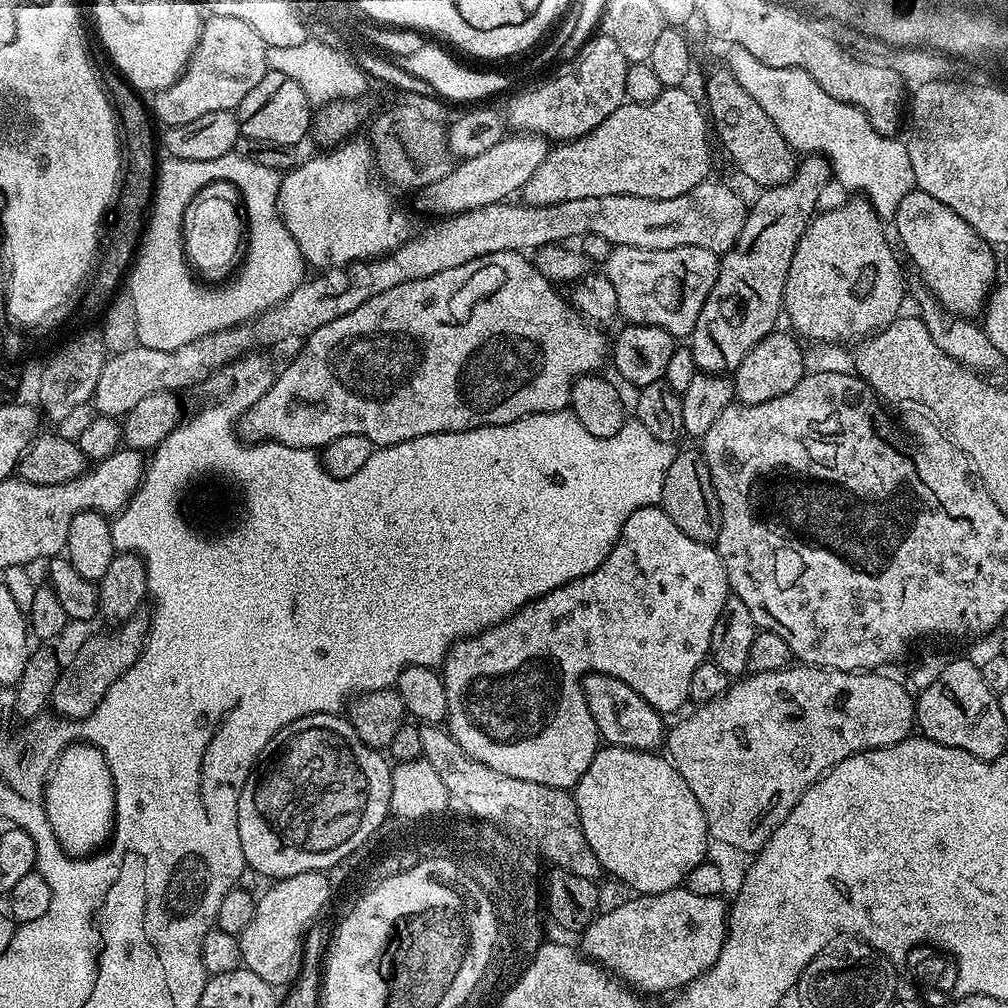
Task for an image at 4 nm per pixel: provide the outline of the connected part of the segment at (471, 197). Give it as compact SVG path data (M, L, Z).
M534 132L505 135L498 146L490 146L486 154L478 154L469 160L460 160L446 178L430 182L430 186L419 189L416 204L424 212L442 214L447 218L460 212L469 212L482 206L490 206L507 201L519 193L530 180L530 174L542 166L548 157L550 144L543 136Z

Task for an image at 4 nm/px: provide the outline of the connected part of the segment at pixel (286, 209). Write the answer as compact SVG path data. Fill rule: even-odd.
M356 139L329 147L321 156L307 157L283 173L280 216L309 269L344 268L357 260L374 260L393 252L413 235L407 214L392 201L393 193L383 183L376 184L369 141Z

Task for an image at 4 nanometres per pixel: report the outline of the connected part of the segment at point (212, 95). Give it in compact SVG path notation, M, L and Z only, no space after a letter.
M209 15L180 77L151 97L151 115L159 123L161 120L161 125L167 126L191 122L193 118L211 114L213 110L236 109L242 98L246 98L246 94L250 94L250 90L254 90L269 71L267 49L268 46L249 23L239 18Z

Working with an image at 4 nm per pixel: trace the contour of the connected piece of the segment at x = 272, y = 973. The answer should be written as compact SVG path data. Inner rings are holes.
M303 872L293 876L281 876L258 897L254 919L250 926L240 935L240 945L244 955L243 967L249 968L262 982L271 984L273 989L280 990L291 985L300 975L304 964L305 936L317 923L320 911L329 907L328 896L333 890L324 872Z

